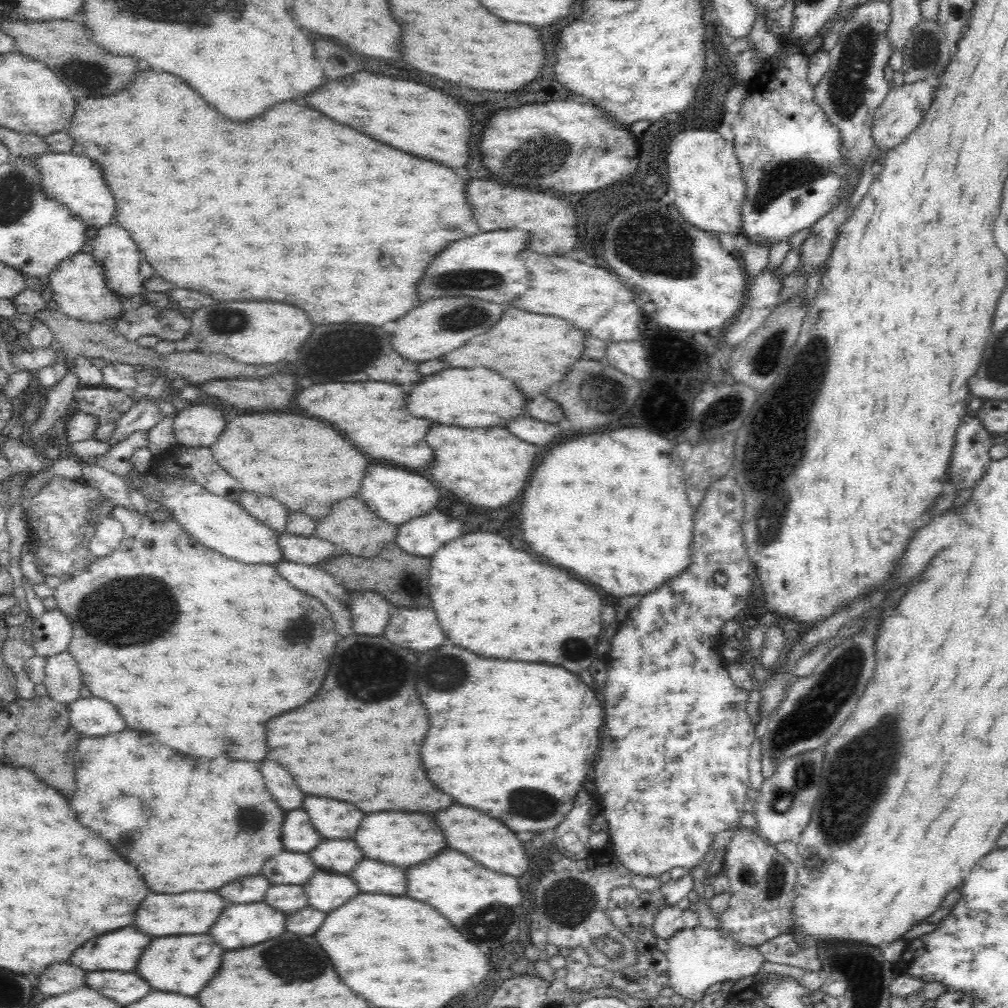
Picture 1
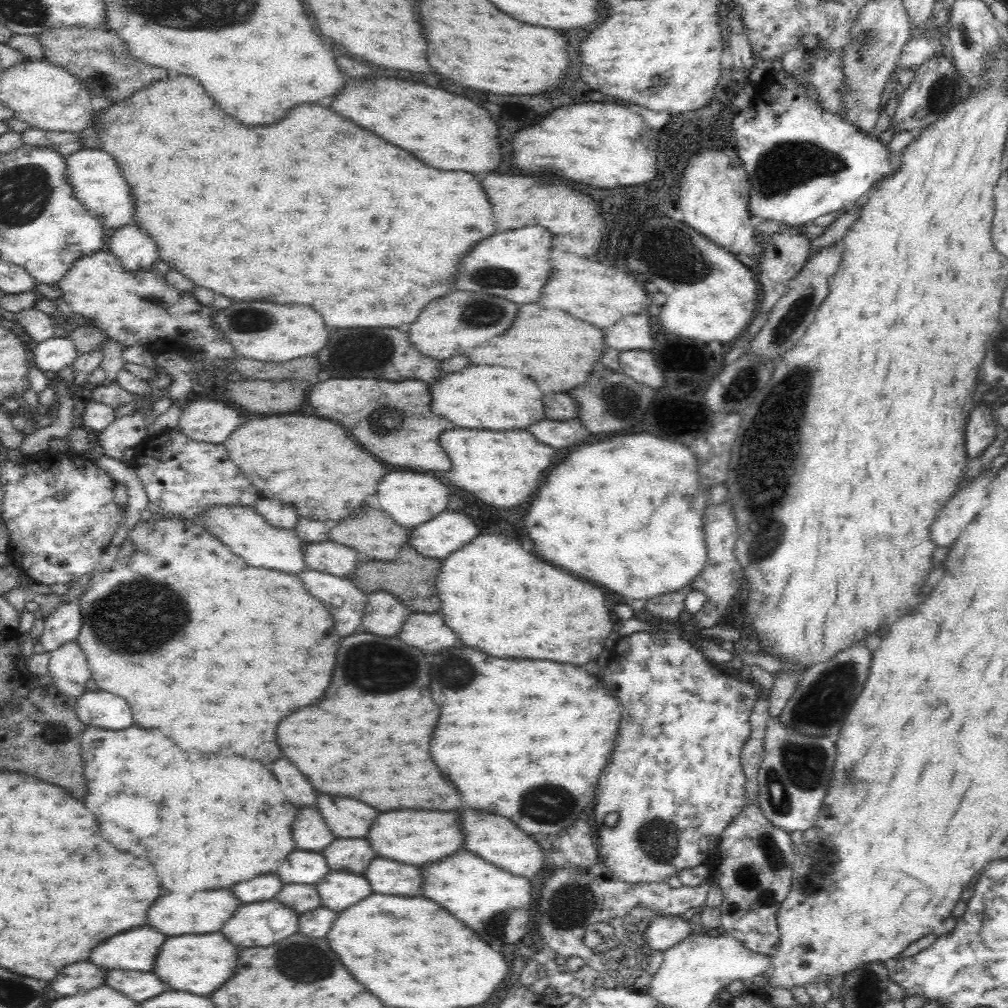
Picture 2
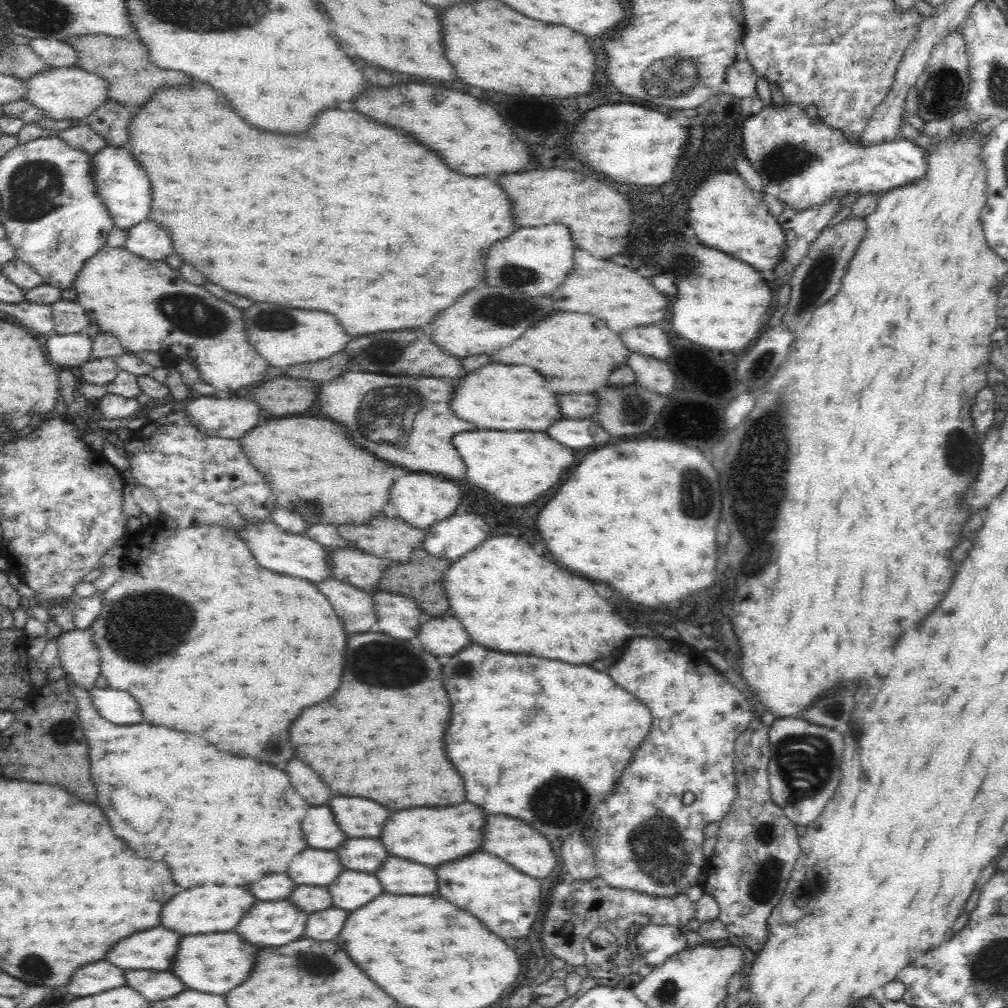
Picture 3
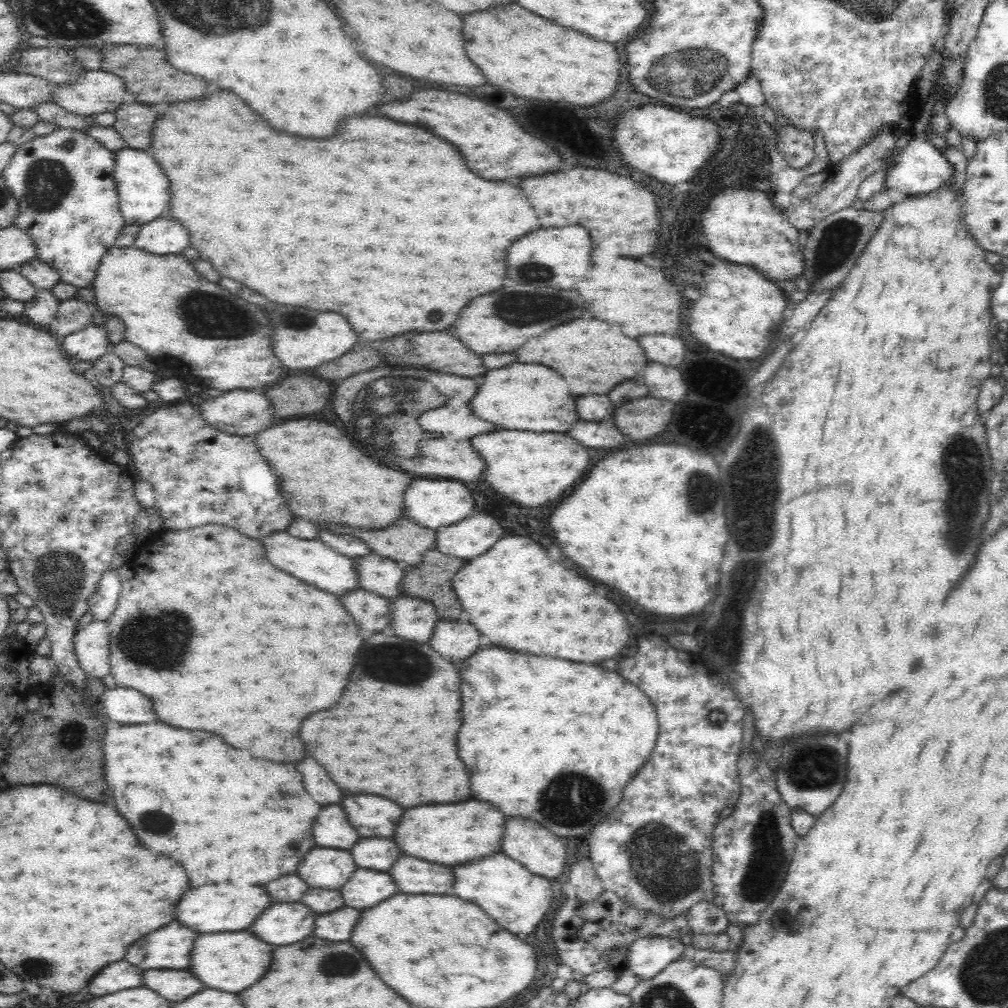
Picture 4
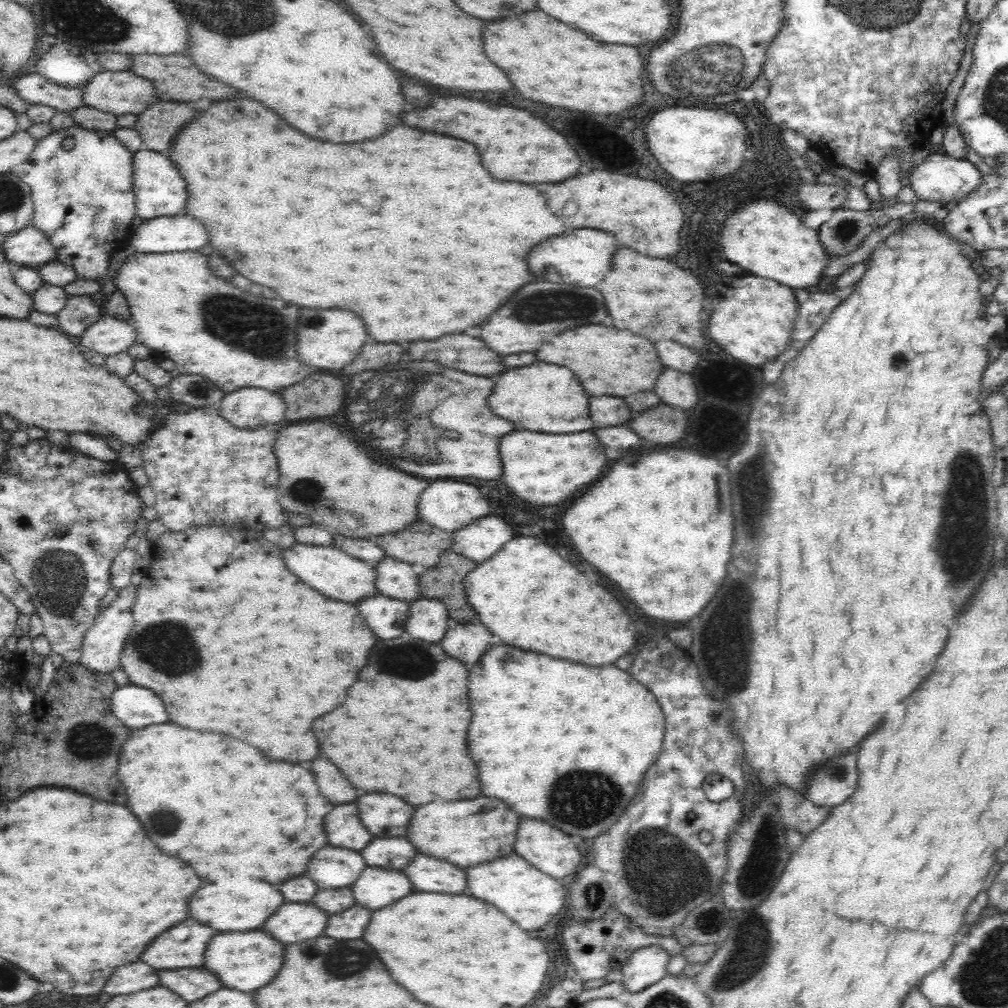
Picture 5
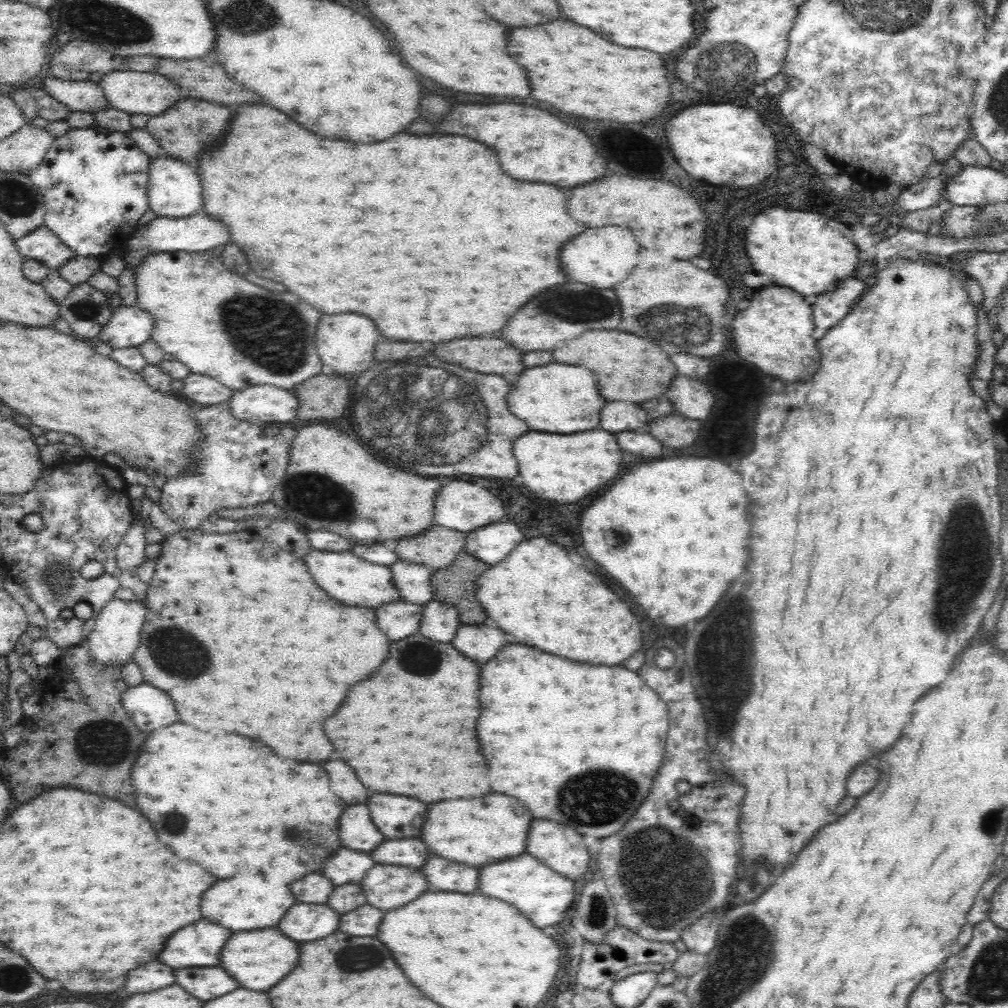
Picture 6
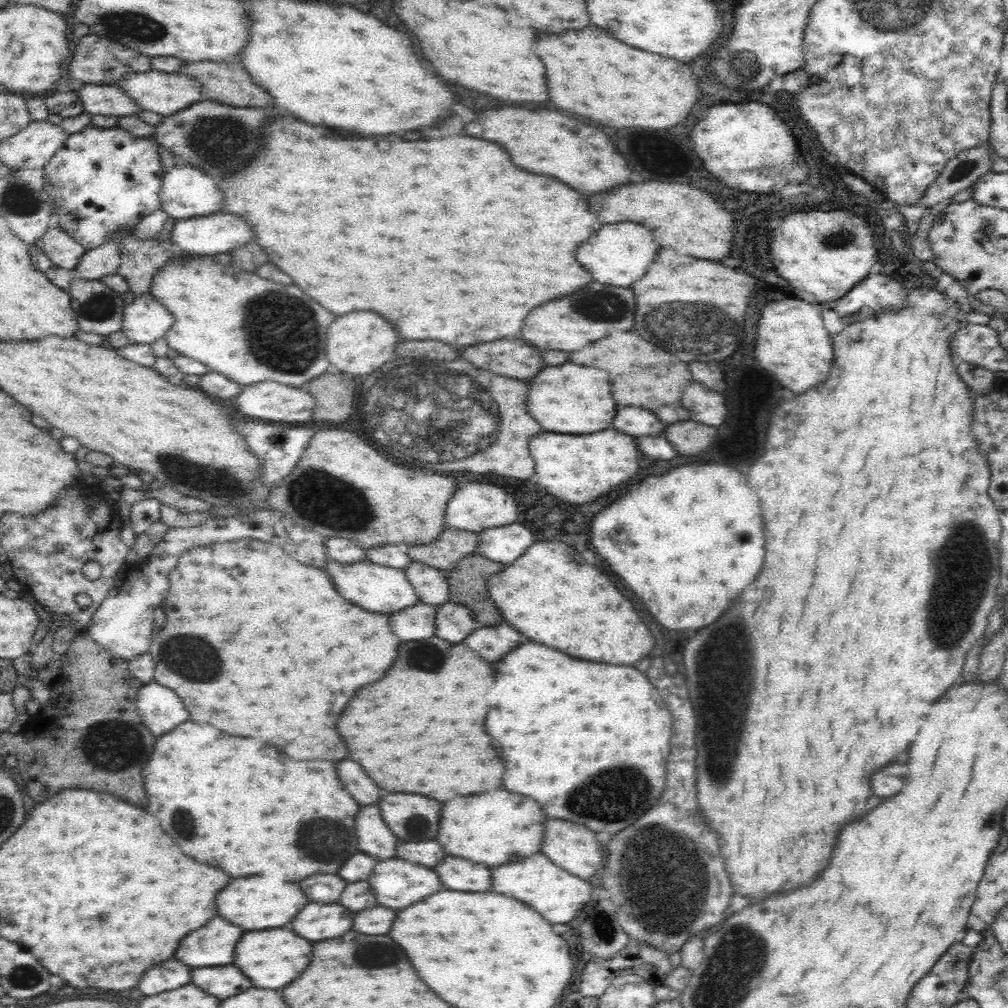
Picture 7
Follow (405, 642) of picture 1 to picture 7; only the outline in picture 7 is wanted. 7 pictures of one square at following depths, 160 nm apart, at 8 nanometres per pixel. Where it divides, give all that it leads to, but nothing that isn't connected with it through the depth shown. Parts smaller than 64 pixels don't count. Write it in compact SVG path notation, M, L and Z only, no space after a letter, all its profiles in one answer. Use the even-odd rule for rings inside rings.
M501 622L494 627L477 625L464 640L461 640L461 643L482 658L486 658L488 662L492 662L492 660L500 660L504 654L516 648L520 640L522 638L514 628L506 626L506 622Z

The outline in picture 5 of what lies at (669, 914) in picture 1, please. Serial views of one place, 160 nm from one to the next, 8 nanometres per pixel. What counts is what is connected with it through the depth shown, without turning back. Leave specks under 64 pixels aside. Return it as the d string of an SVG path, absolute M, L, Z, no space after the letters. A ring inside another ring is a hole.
M658 945L644 946L636 950L621 969L623 978L620 981L626 994L640 992L646 986L664 978L671 958L670 953Z

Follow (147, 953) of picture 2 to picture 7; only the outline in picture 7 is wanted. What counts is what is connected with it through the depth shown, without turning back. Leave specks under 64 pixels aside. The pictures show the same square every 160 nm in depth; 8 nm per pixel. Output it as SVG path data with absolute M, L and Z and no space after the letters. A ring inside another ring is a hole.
M212 918L202 928L186 934L174 952L174 958L190 968L232 964L234 948L242 930L224 918Z

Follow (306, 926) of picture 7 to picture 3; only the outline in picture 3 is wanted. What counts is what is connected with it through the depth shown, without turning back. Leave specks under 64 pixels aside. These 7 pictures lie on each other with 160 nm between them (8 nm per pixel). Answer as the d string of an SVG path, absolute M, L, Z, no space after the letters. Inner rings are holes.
M285 899L256 902L242 916L236 932L254 946L284 946L303 936L308 915Z

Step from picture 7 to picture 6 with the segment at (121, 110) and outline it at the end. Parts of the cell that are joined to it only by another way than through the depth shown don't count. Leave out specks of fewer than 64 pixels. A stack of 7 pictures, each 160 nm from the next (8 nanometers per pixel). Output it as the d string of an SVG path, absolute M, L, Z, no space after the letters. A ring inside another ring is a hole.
M46 76L40 81L36 94L44 94L62 102L73 112L94 113L96 110L108 109L102 89L92 81L68 81Z

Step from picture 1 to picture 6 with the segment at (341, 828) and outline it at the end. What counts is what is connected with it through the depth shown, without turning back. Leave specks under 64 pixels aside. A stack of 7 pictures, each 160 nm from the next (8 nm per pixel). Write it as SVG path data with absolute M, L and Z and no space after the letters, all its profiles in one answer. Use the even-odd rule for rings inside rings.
M376 794L366 800L366 806L370 808L372 822L384 838L400 840L422 834L426 804L406 796Z

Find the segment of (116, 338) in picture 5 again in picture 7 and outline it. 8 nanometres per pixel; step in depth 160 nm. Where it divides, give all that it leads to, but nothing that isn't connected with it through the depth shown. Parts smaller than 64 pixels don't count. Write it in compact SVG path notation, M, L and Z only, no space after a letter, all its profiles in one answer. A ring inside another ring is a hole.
M150 293L136 295L135 299L122 308L120 332L129 340L128 344L152 344L164 337L174 317L160 305Z

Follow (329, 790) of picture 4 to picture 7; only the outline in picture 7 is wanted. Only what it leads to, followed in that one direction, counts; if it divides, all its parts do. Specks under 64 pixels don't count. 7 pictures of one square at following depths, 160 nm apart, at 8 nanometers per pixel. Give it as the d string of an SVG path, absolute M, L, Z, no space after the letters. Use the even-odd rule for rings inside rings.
M342 760L340 764L336 764L336 770L340 782L360 806L374 804L378 800L378 786L364 774L360 764L352 760Z

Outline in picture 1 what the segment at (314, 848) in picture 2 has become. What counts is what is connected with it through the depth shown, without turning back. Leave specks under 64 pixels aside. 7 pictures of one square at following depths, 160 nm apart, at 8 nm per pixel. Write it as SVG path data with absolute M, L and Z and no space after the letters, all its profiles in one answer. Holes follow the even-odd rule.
M292 810L286 814L280 828L282 850L288 852L308 853L320 844L323 838L310 824L310 818L304 810Z

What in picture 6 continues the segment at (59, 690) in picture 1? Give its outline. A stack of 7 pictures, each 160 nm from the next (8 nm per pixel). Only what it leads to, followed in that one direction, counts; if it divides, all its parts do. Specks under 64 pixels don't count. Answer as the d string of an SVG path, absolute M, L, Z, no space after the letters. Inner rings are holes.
M116 597L109 600L98 612L94 628L86 640L90 657L106 666L122 666L127 663L140 642L144 614L144 604L137 600L130 602Z

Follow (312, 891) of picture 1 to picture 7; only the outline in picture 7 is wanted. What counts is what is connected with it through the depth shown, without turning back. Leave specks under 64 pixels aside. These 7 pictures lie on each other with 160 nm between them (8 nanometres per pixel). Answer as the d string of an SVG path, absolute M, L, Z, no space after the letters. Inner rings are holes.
M394 857L384 859L382 862L378 860L367 881L372 886L372 892L378 900L378 904L392 908L392 910L402 910L402 908L442 890L438 876L432 870L428 870L428 867Z

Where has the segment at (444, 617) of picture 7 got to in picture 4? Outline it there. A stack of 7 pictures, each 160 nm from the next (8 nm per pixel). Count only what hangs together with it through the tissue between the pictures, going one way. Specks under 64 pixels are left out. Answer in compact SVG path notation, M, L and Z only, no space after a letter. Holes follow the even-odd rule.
M402 594L388 599L388 607L390 607L389 632L394 632L397 637L406 640L428 643L434 624L439 620L432 603Z

